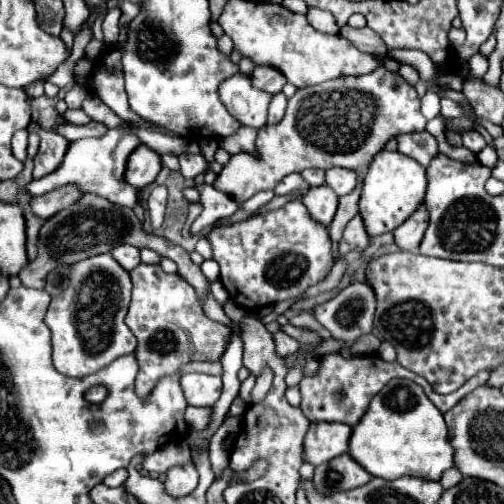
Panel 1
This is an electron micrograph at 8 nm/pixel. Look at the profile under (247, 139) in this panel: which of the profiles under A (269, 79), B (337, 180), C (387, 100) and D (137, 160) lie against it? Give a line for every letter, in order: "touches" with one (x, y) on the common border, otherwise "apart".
A: apart
B: apart
C: touches (248, 151)
D: apart

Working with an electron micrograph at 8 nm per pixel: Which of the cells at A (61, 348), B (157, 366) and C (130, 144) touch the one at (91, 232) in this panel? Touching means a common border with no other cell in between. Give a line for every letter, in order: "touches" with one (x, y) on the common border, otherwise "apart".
A: touches (90, 257)
B: touches (190, 285)
C: touches (108, 199)

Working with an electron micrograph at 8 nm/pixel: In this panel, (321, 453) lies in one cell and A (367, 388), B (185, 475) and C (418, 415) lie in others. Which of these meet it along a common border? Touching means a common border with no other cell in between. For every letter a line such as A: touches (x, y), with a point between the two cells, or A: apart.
A: touches (332, 421)
B: apart
C: touches (349, 439)

